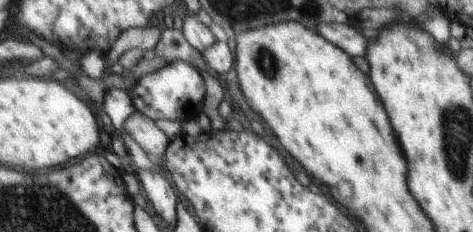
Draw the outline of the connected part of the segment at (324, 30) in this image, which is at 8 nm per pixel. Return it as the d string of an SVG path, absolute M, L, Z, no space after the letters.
M317 24L315 30L321 37L324 37L329 43L342 49L351 58L355 56L364 56L368 41L366 37L355 28L355 24L336 24L331 25Z

